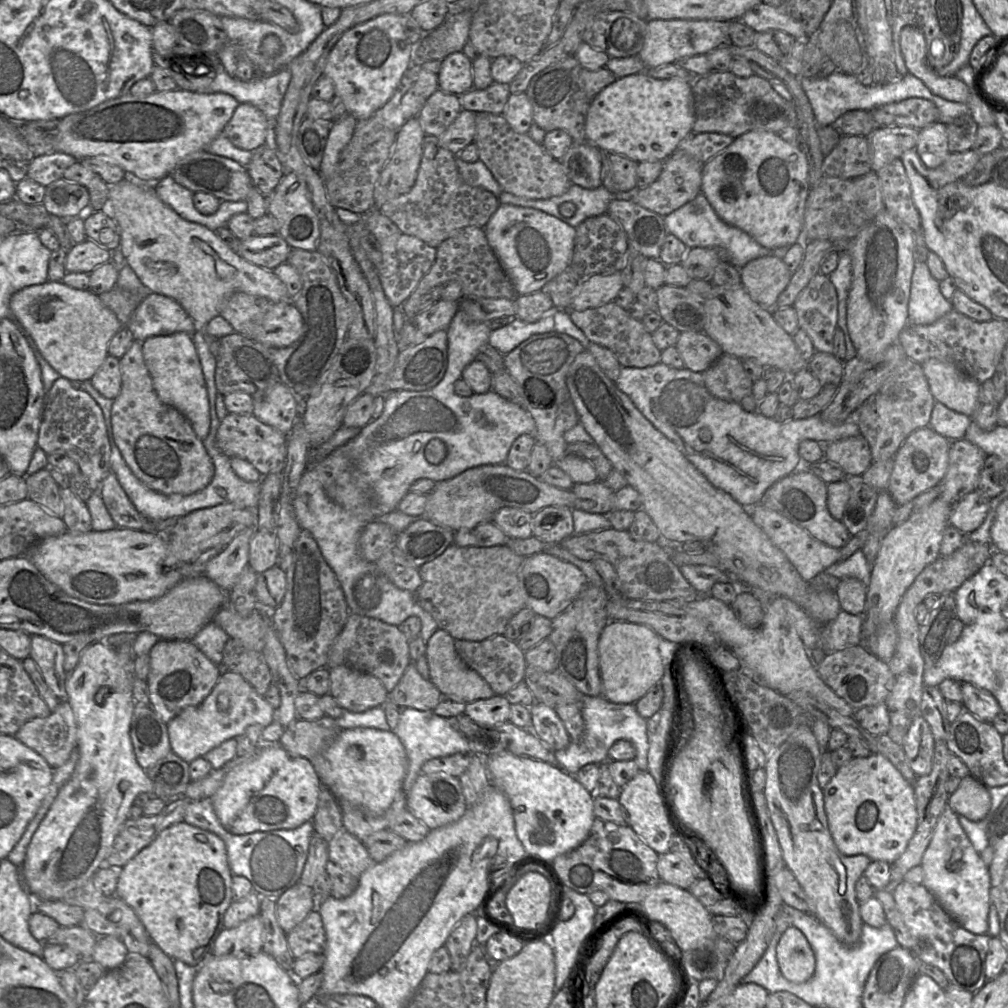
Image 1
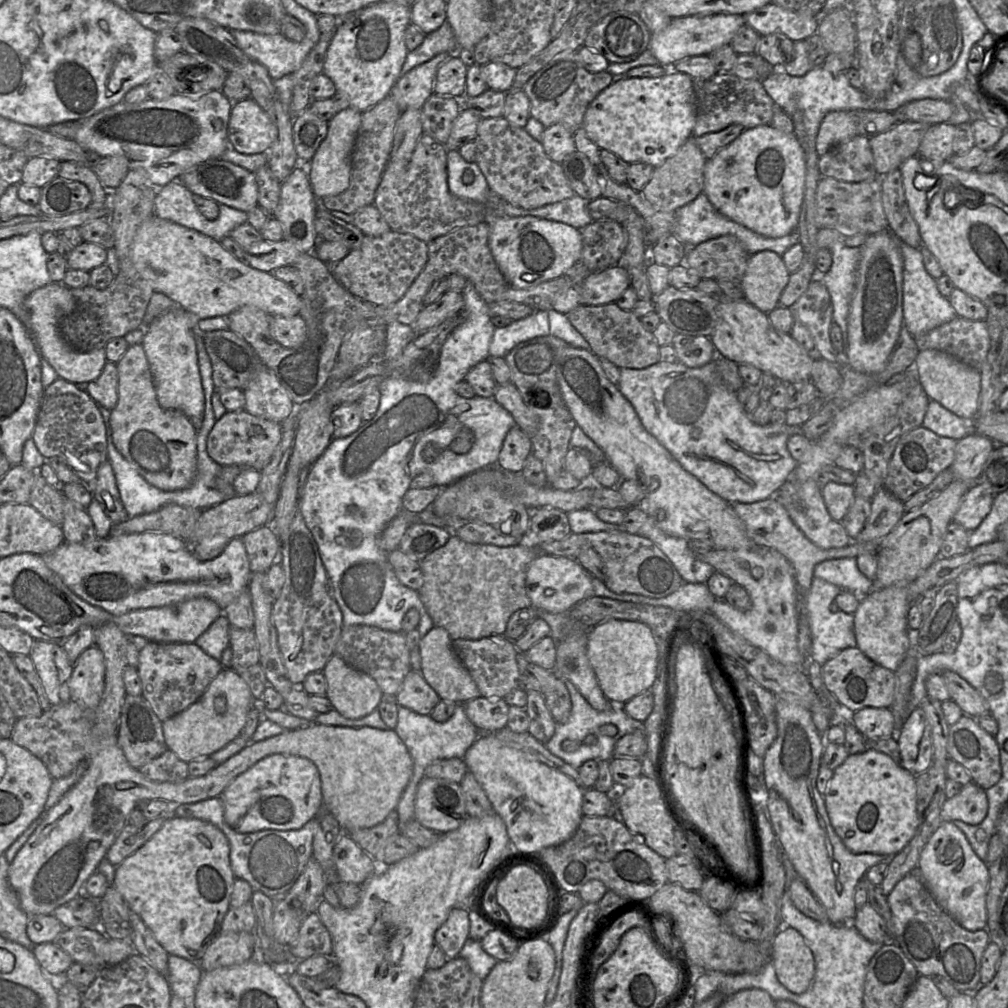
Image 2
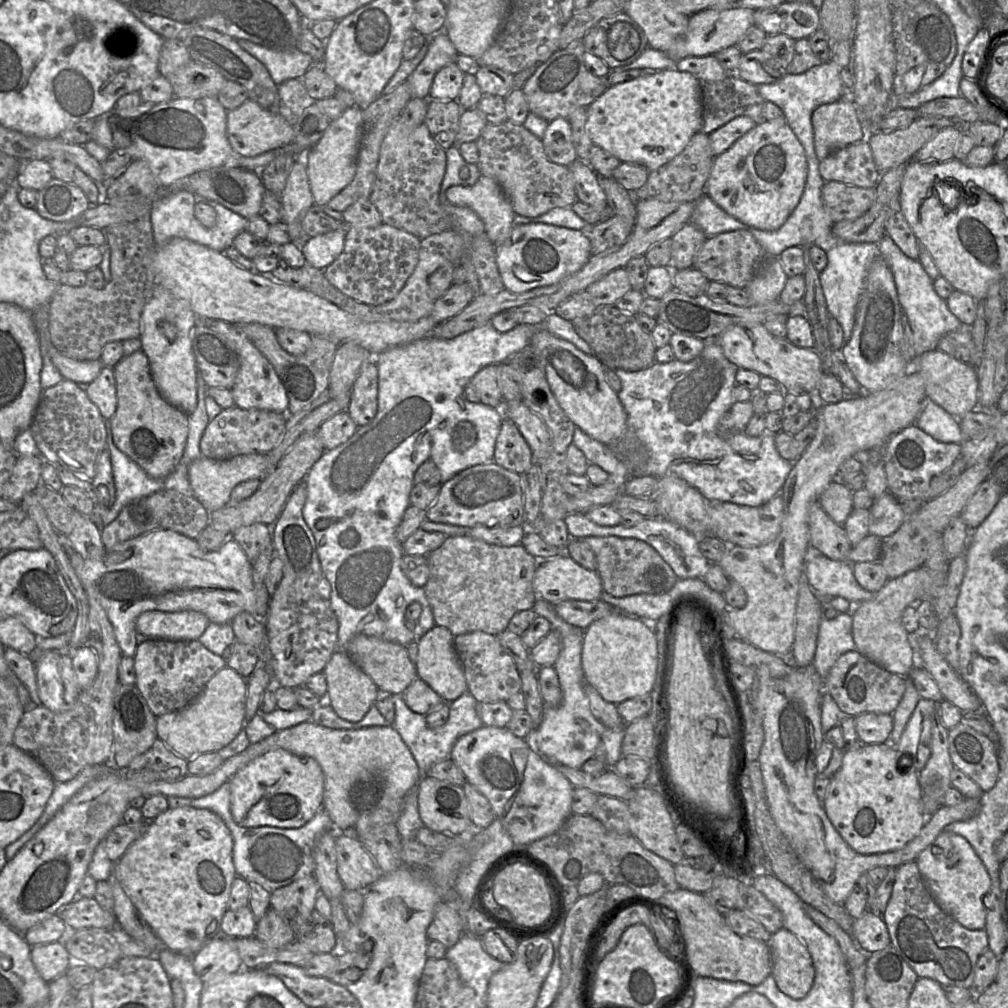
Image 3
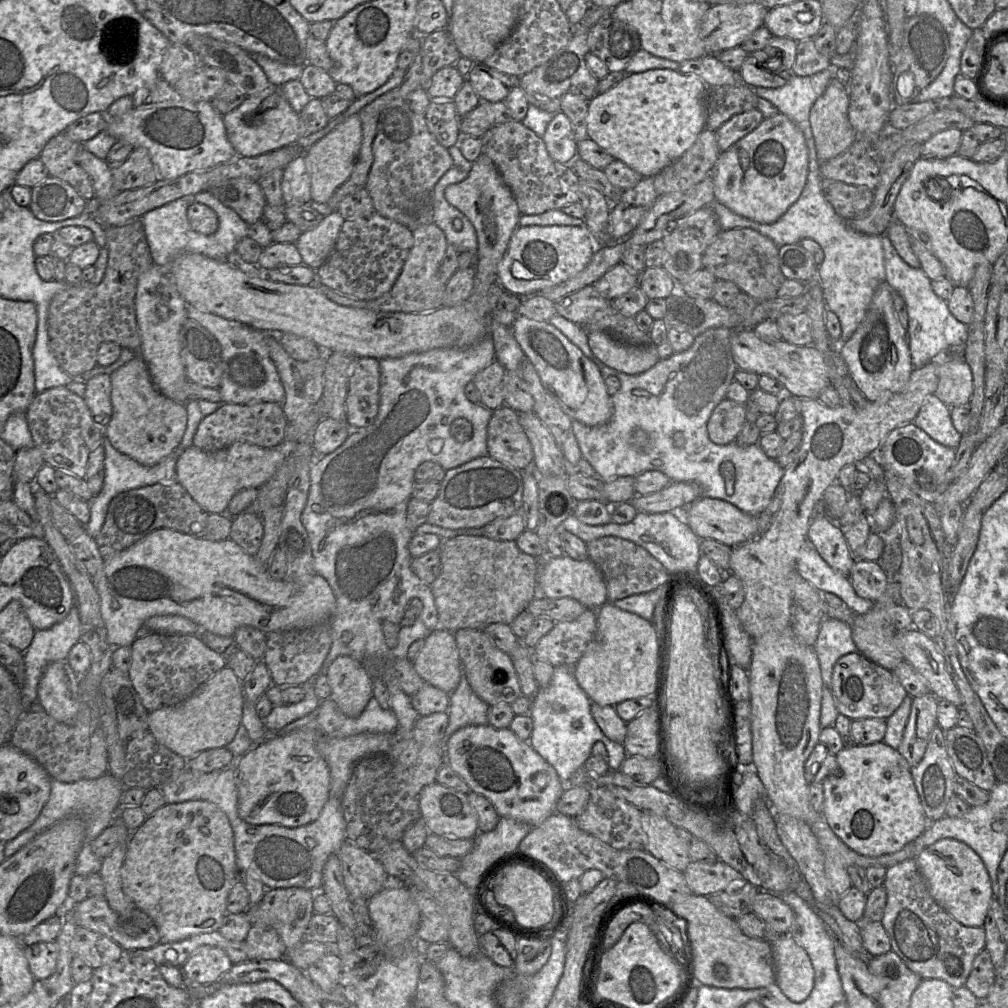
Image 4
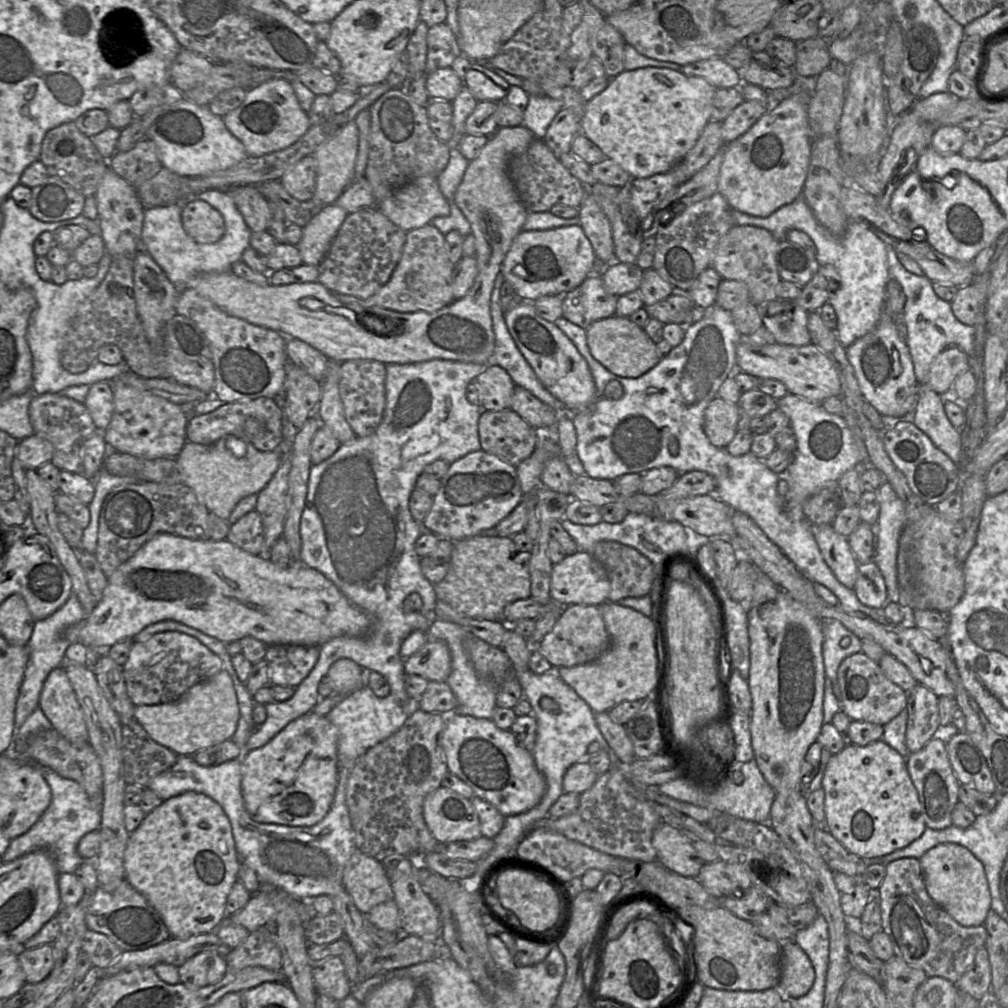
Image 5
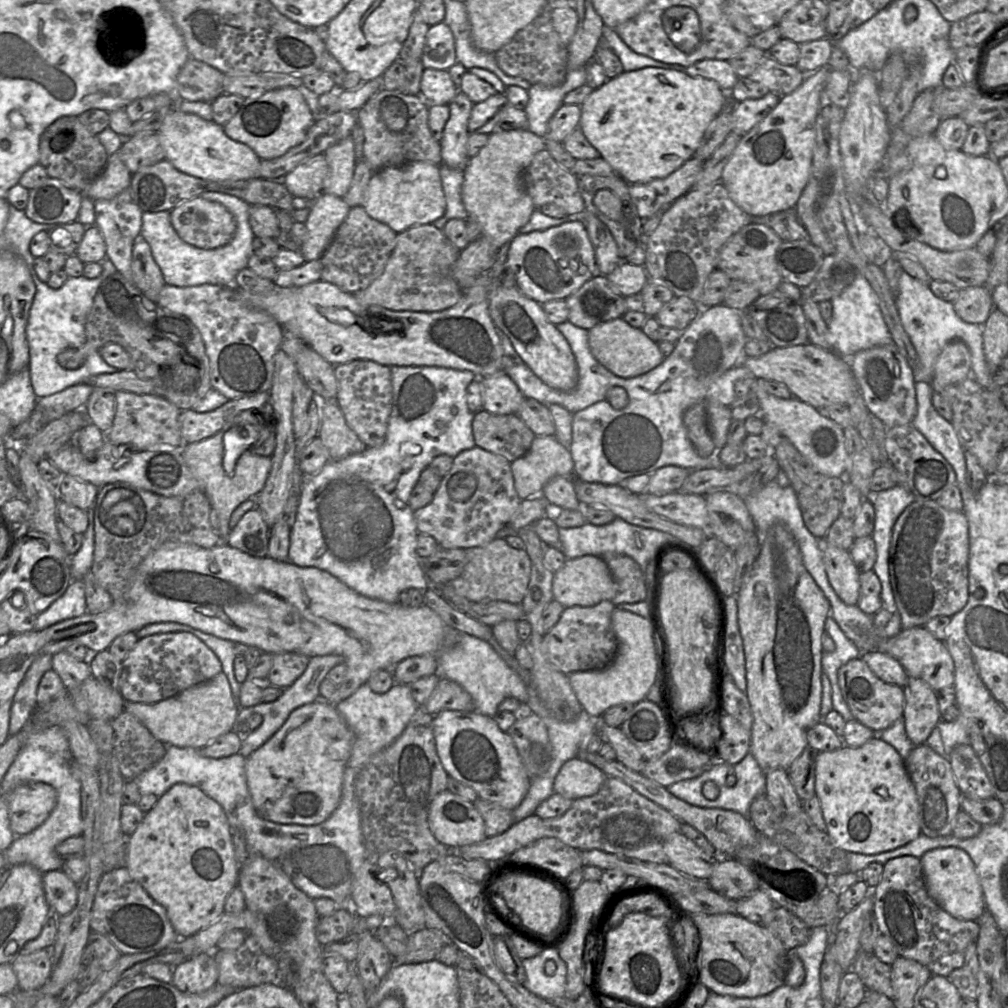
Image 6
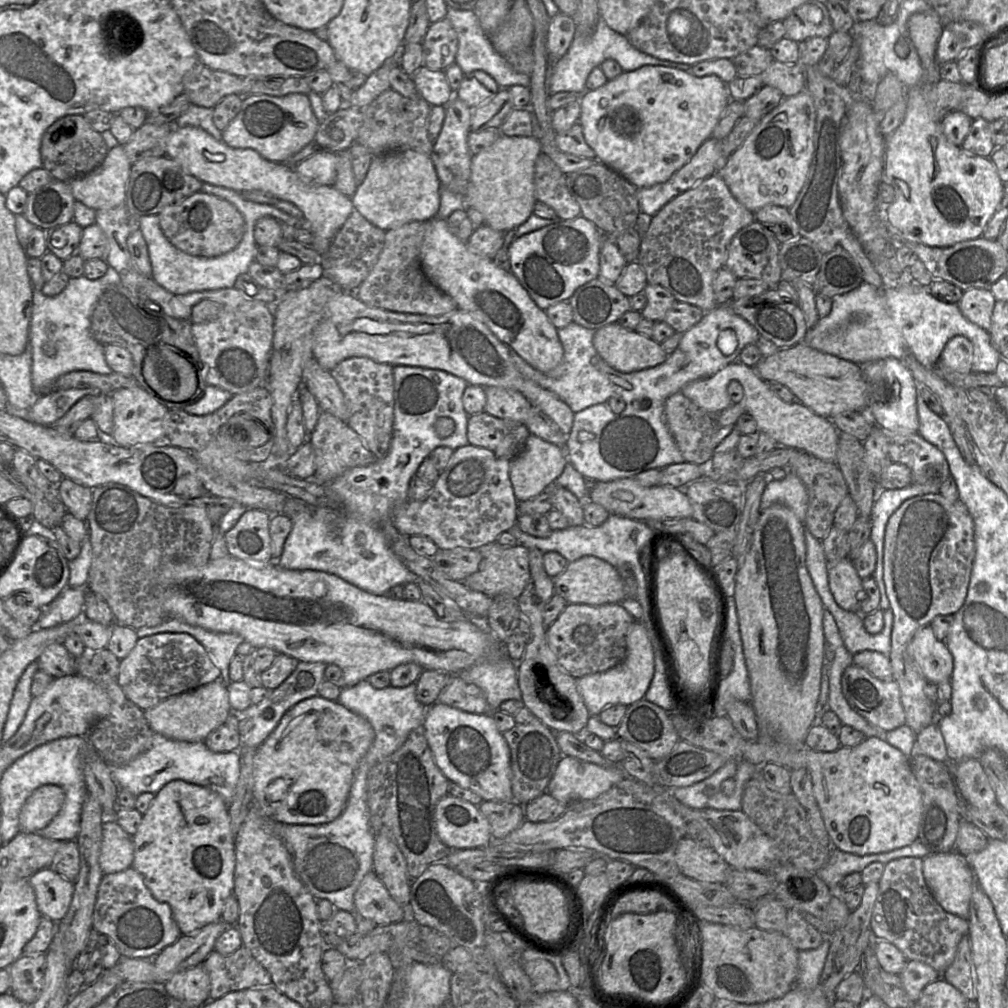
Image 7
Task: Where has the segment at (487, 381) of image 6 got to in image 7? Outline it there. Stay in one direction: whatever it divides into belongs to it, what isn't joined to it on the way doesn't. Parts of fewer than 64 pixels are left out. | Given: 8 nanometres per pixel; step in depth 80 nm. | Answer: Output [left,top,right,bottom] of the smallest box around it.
[484,387,532,423]

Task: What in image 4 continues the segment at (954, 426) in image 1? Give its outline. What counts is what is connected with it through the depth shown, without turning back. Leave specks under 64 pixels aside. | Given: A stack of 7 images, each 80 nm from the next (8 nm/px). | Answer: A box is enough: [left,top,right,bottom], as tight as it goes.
[913,394,962,449]

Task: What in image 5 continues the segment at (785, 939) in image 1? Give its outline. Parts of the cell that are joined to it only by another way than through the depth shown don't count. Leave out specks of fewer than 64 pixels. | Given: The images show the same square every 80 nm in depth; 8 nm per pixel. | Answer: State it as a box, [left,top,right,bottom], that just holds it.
[780,941,814,998]

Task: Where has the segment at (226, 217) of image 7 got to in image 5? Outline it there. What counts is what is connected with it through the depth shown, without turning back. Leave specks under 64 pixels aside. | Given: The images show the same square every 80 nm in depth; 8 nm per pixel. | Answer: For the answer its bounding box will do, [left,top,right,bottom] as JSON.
[181,199,226,244]

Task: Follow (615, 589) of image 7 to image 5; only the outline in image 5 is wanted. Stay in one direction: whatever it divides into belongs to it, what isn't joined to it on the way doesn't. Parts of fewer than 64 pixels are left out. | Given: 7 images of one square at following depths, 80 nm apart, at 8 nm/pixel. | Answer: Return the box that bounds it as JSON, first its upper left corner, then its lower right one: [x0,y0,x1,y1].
[550,551,610,606]

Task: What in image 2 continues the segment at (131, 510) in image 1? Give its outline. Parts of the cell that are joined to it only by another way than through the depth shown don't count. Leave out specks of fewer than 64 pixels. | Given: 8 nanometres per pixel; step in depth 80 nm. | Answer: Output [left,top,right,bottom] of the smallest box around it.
[88,459,130,524]

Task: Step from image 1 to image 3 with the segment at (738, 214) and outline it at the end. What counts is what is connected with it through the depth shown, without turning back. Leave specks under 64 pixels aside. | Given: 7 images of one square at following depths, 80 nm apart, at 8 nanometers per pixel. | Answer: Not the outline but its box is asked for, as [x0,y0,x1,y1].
[705,118,807,231]

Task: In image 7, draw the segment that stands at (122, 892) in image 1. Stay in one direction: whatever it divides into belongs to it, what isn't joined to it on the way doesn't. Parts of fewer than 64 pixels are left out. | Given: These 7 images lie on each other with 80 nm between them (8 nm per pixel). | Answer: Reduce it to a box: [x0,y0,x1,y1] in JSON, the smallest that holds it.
[132,780,235,935]

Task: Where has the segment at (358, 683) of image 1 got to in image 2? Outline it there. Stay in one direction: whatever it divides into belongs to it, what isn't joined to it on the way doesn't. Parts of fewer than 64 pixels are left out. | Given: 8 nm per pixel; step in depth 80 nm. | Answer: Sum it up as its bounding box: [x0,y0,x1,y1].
[323,653,383,719]

